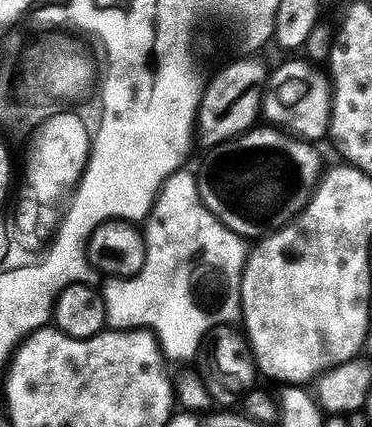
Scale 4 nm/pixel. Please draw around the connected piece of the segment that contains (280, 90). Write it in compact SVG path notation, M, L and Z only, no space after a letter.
M289 58L286 64L272 69L265 92L265 116L270 125L284 130L299 140L318 142L329 136L329 116L333 112L333 94L331 80L320 67L314 66L308 59Z

